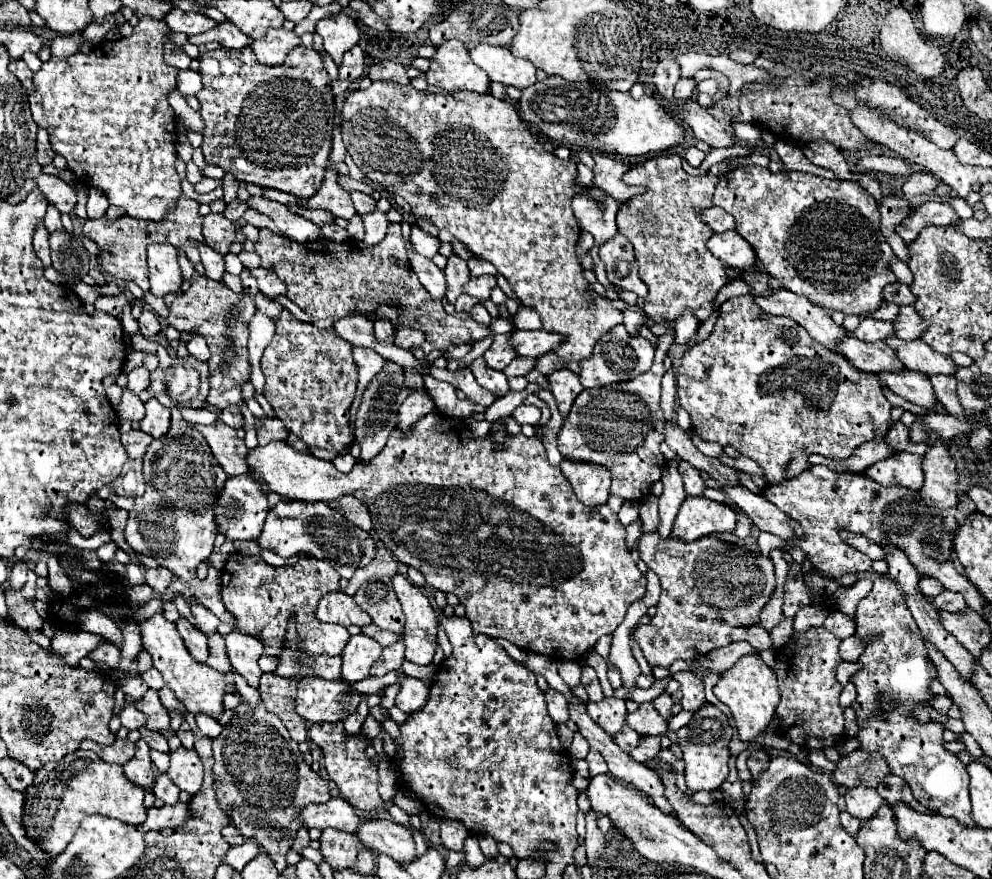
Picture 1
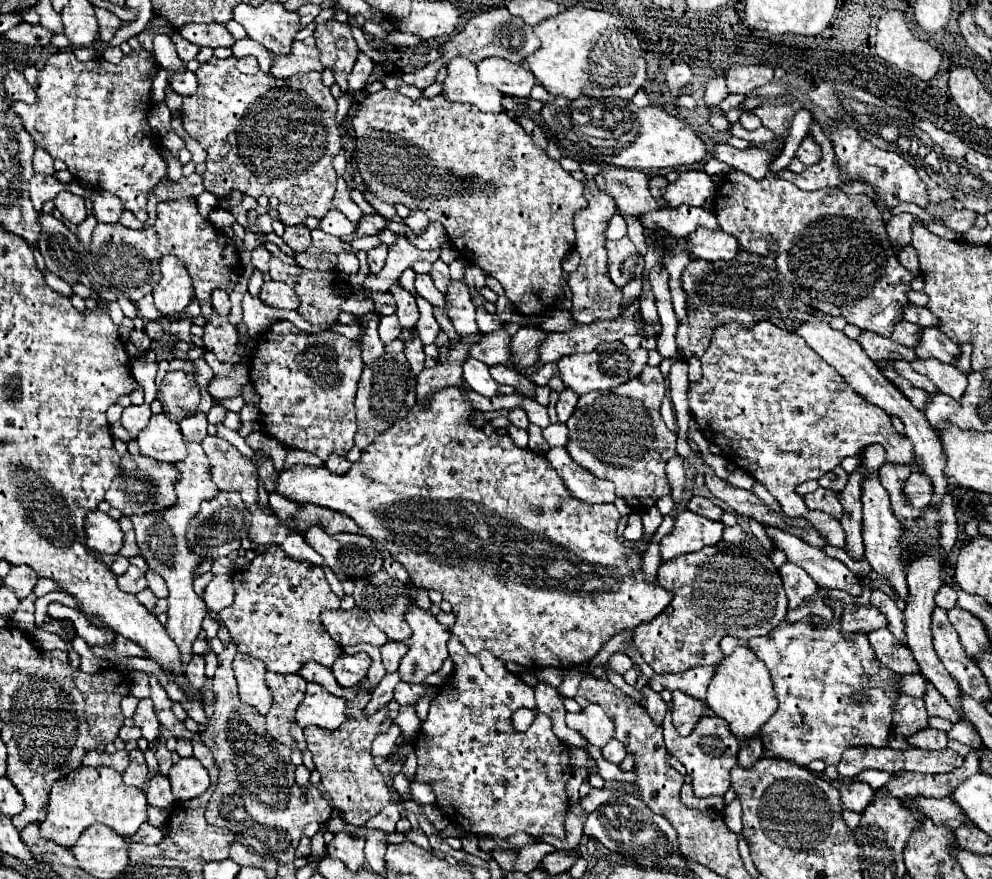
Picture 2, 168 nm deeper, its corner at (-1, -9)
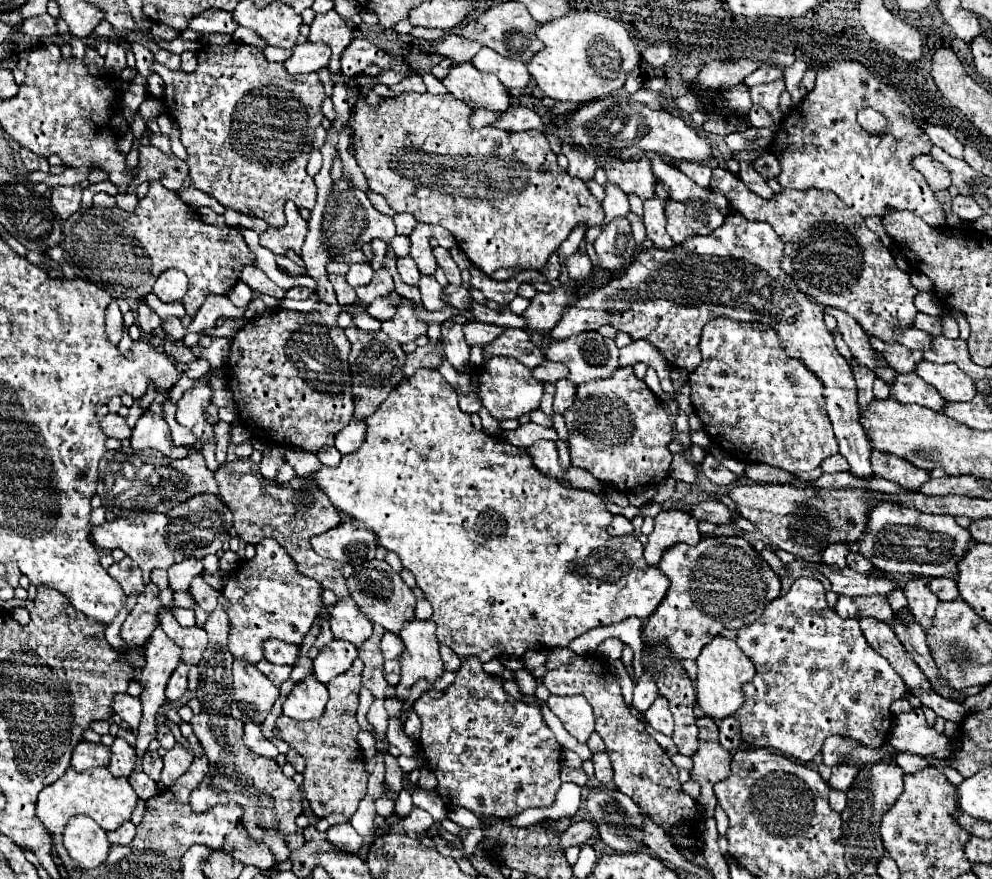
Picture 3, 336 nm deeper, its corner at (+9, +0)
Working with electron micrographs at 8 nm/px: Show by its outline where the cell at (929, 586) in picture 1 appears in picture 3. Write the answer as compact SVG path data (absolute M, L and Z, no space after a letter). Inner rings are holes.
M936 577L930 581L930 591L940 599L940 601L952 601L958 597L958 587L956 581L950 577Z

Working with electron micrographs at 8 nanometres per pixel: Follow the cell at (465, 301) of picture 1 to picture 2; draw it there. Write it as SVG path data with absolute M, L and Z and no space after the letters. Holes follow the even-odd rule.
M484 308L476 310L476 322L478 322L478 328L482 330L482 334L490 334L504 326L504 322L498 318L498 314L490 314Z

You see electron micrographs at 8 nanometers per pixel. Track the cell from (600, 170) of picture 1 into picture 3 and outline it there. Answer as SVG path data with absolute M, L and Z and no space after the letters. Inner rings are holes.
M608 161L602 165L606 171L606 177L612 185L618 185L620 189L626 189L626 195L634 193L640 199L654 197L654 183L656 177L652 173L650 161Z

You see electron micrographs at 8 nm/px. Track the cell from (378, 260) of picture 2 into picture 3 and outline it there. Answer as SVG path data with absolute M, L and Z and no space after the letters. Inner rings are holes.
M364 261L364 263L352 263L352 265L350 265L350 271L346 273L346 279L348 279L348 283L350 283L352 287L358 287L358 285L370 283L372 275L374 275L372 265L370 265L368 261Z

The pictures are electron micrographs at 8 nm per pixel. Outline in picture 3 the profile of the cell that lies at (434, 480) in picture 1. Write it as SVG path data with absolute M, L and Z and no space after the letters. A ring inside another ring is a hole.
M420 369L412 377L408 377L394 393L386 397L386 401L366 417L366 439L358 451L350 455L342 455L338 467L322 467L314 473L314 481L328 495L330 503L344 515L362 521L366 529L378 535L380 545L388 551L394 551L406 569L410 569L416 577L418 587L426 593L428 601L434 607L432 621L436 623L436 637L440 645L448 645L454 649L458 657L478 655L482 661L490 661L500 655L518 655L522 657L526 651L552 651L556 647L568 647L570 641L588 633L594 627L606 627L626 617L646 619L654 613L654 609L664 599L670 579L658 569L646 565L642 557L642 543L630 533L624 537L608 535L606 527L612 521L612 513L606 509L606 503L594 495L578 489L570 489L560 485L558 481L544 477L532 463L530 455L522 447L514 447L506 443L502 437L492 437L486 431L474 429L470 415L458 407L458 393L446 383L446 379L432 369Z

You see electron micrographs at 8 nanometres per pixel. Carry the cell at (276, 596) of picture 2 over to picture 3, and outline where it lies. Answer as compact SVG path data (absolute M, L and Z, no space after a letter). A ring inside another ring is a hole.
M262 539L256 545L254 559L230 571L222 595L228 599L226 613L230 617L228 651L252 665L264 659L264 641L268 639L300 645L322 611L322 585L302 575L290 553L274 539Z

